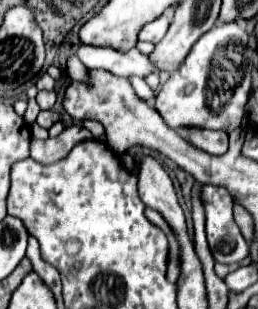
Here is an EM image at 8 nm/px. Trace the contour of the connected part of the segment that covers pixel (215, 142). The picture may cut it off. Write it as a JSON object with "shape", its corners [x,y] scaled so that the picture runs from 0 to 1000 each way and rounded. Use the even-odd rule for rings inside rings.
{"shape":[[[721,421],[713,447],[736,453],[744,472],[767,472],[791,492],[814,492],[829,505],[853,505],[884,485],[884,440],[860,440],[845,421]]]}

